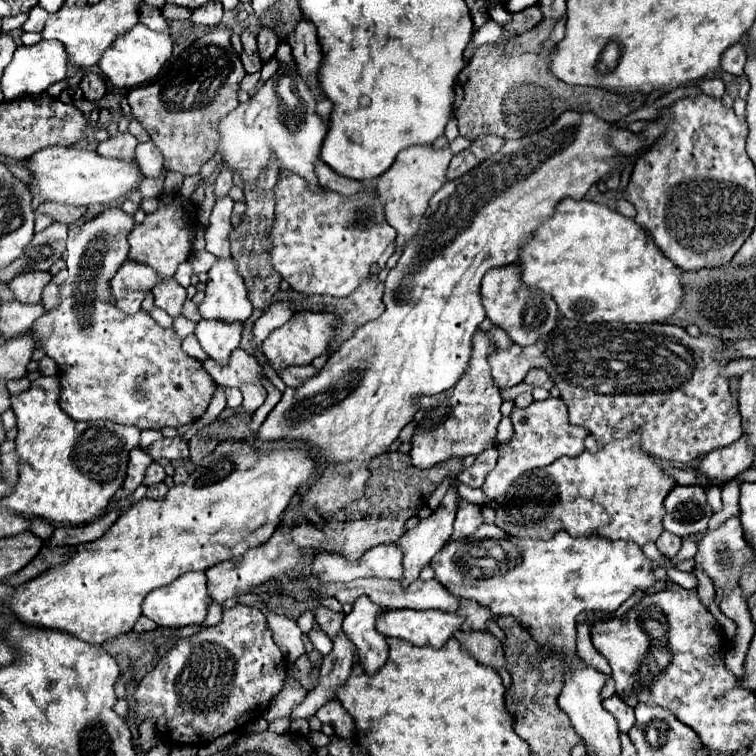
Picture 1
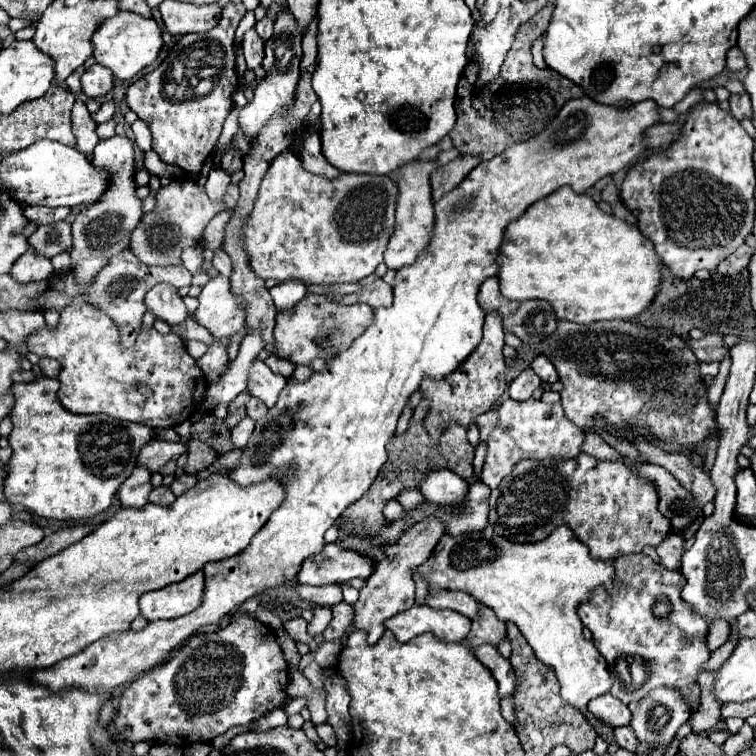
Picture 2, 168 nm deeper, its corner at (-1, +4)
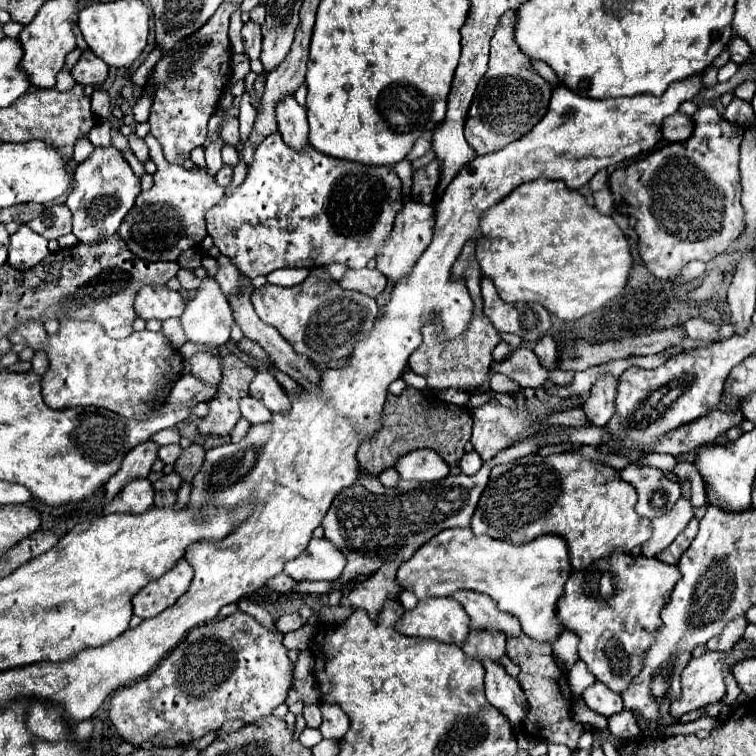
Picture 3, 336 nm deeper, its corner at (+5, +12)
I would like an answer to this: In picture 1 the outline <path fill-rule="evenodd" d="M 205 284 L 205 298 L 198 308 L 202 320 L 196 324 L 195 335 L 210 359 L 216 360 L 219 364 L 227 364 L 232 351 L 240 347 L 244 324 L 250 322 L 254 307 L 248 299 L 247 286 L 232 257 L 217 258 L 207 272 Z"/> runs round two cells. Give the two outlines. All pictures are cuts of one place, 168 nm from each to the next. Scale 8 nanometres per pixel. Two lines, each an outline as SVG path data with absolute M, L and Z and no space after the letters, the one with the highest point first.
M217 258L214 265L207 272L205 298L198 308L202 319L221 320L223 322L250 322L250 315L253 313L253 304L248 299L247 286L234 258Z
M204 320L197 322L195 335L210 359L227 364L235 348L240 347L243 322Z

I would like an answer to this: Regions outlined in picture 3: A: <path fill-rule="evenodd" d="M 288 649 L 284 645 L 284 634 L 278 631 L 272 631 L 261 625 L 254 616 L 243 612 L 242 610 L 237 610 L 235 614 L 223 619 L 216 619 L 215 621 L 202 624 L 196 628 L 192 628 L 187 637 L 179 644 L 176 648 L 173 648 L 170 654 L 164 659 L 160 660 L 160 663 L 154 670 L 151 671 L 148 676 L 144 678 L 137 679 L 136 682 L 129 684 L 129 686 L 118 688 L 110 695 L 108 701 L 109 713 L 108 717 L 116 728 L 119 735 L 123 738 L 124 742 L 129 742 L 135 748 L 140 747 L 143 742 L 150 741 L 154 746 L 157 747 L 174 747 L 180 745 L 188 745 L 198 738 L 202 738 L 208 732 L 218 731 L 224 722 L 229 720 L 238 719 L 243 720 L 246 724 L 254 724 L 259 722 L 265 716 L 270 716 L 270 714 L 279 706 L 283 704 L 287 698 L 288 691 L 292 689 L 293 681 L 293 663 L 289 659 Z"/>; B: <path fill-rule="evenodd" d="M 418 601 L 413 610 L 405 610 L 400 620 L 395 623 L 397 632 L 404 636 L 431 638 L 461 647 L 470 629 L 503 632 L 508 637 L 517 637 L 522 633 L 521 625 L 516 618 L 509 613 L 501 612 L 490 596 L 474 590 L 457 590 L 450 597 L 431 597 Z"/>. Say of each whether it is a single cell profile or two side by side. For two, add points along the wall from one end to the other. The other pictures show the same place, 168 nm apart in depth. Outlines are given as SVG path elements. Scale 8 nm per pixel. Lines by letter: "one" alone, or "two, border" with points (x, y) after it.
A: one
B: two, border (450, 597), (466, 611), (470, 628)

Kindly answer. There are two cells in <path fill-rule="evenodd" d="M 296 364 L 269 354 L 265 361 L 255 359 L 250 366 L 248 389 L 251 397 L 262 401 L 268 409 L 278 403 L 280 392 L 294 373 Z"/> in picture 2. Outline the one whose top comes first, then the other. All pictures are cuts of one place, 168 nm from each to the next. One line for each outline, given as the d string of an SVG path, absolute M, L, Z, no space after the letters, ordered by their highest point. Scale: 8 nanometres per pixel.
M269 354L265 364L274 374L280 374L284 379L290 379L289 377L294 373L296 366L296 364L292 364L287 359L278 358L276 354Z
M255 359L250 366L248 389L251 397L262 401L268 409L278 403L280 392L287 385L287 381L280 374L274 374L265 361Z

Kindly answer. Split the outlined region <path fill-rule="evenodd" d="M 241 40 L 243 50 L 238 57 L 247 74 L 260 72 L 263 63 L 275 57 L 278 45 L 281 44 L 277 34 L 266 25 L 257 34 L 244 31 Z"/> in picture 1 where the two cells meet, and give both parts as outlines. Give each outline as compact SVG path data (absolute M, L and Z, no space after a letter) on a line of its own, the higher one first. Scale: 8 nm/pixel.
M264 25L257 33L257 43L259 56L264 63L275 57L278 45L281 44L281 41L272 29Z
M244 31L241 34L241 42L243 46L242 54L239 58L242 62L244 70L247 74L254 74L260 72L263 62L259 56L257 34L249 31Z

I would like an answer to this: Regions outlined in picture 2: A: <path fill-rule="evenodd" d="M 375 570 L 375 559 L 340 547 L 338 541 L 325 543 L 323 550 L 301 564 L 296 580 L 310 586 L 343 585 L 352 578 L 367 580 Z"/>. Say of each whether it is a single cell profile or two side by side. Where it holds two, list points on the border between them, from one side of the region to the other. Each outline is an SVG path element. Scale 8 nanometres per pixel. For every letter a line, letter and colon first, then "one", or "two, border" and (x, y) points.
A: one

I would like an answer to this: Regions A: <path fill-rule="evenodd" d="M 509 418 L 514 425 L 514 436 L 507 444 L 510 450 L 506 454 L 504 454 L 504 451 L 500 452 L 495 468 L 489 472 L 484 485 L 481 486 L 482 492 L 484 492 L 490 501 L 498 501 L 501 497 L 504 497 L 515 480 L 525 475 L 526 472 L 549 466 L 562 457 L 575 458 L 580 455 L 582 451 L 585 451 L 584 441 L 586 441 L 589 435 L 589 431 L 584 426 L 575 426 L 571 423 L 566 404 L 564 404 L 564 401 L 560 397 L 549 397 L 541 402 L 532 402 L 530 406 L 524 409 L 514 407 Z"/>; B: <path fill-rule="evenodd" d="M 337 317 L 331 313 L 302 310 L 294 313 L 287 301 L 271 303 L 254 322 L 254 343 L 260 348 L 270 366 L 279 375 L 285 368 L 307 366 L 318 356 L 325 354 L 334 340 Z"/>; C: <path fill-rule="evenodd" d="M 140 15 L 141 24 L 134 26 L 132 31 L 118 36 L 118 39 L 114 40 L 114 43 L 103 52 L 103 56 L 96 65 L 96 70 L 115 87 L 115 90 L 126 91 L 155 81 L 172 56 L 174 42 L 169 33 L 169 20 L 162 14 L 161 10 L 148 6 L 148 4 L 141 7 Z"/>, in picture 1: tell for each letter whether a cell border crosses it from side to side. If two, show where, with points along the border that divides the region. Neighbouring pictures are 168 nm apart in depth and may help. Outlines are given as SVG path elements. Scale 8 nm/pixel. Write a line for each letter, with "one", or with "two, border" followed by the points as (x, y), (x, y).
A: one
B: two, border (295, 313), (276, 327), (261, 342), (260, 347)
C: two, border (141, 23), (143, 22), (155, 31), (168, 33)

